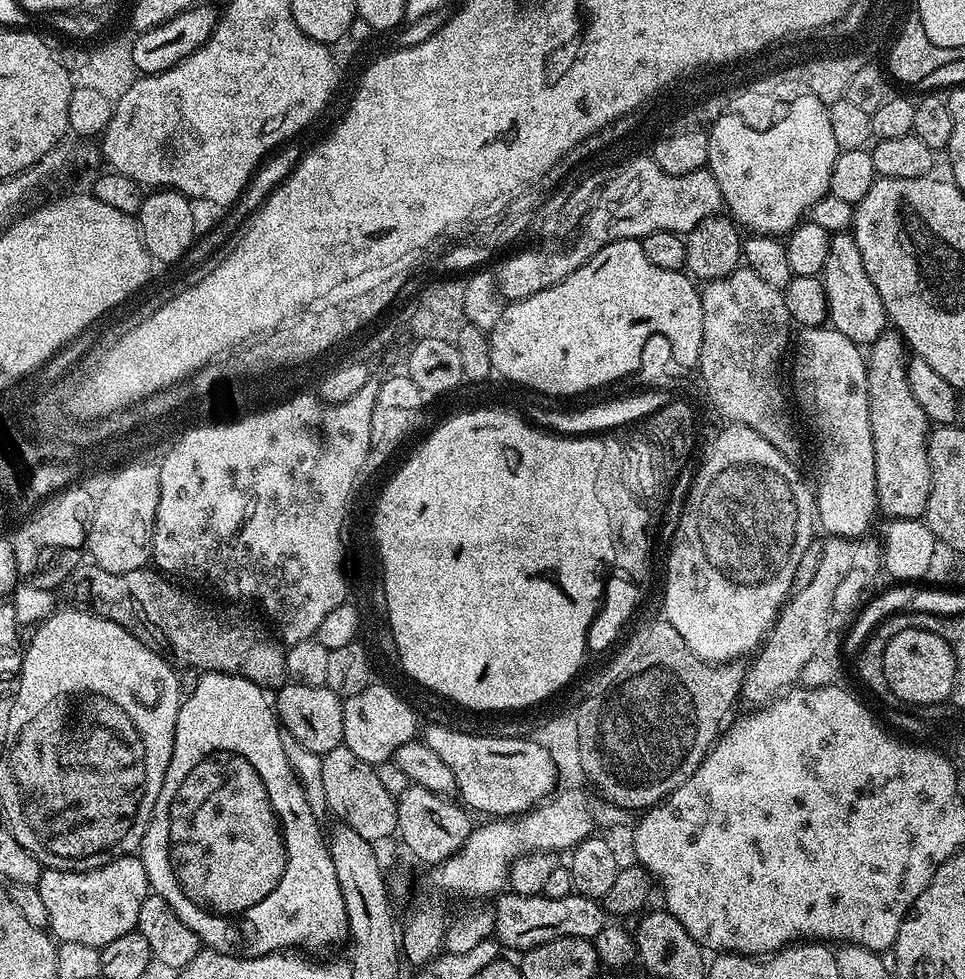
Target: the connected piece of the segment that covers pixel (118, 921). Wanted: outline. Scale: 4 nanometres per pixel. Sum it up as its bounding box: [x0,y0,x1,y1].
[38,854,150,949]

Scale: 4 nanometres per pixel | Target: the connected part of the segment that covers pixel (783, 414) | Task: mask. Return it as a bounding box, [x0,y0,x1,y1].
[698,266,796,457]

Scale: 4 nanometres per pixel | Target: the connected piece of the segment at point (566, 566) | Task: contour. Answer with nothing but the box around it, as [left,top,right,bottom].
[371,407,613,712]

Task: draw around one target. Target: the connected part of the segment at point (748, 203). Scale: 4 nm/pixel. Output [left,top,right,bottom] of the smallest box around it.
[707,97,838,237]

